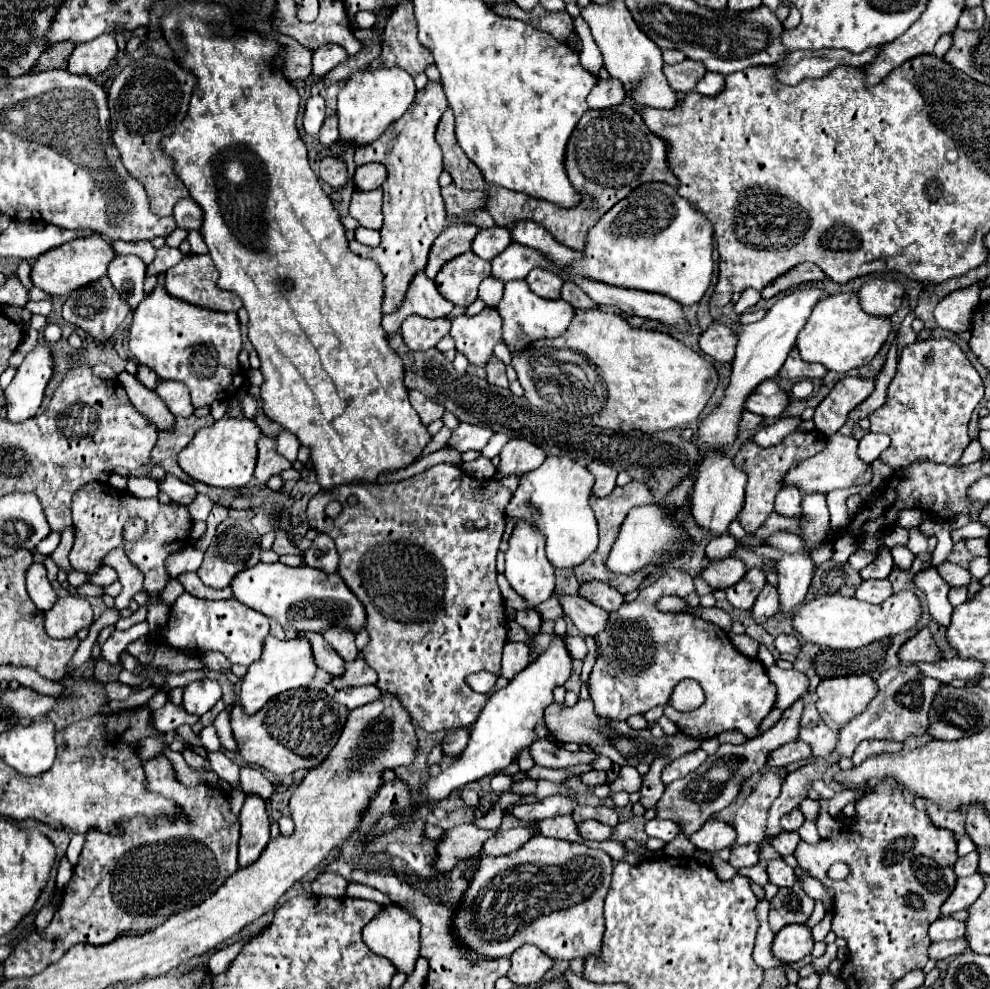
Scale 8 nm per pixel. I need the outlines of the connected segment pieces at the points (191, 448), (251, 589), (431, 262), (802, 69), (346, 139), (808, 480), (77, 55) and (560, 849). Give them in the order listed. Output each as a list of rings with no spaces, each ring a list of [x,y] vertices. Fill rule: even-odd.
[[[234,402],[226,410],[224,418],[216,420],[206,428],[200,428],[194,440],[180,450],[178,464],[190,478],[204,482],[208,486],[218,486],[218,488],[240,488],[252,480],[252,472],[258,456],[256,442],[262,432],[254,420],[248,420],[242,414],[238,416],[236,406],[238,404]]]
[[[258,562],[256,566],[238,572],[232,578],[230,588],[238,602],[274,618],[284,628],[298,632],[320,632],[330,624],[344,624],[346,628],[354,628],[354,632],[364,628],[364,606],[338,574],[324,574],[310,566],[290,568],[280,562]]]
[[[452,224],[452,226],[448,226],[436,238],[436,244],[432,246],[432,252],[430,252],[430,258],[428,258],[428,268],[424,270],[424,274],[428,278],[436,278],[438,270],[448,260],[452,260],[452,258],[456,258],[456,256],[470,250],[476,232],[478,232],[478,228],[470,226],[470,224],[460,224],[460,226]]]
[[[820,48],[820,50],[794,50],[778,66],[778,80],[784,84],[798,84],[804,78],[820,78],[836,66],[862,68],[878,56],[880,48],[868,48],[860,54],[852,54],[844,48]]]
[[[380,68],[376,72],[354,72],[344,88],[338,92],[338,130],[342,144],[364,146],[378,140],[378,136],[410,108],[416,94],[412,76],[402,68]]]
[[[840,432],[828,438],[828,446],[816,454],[814,458],[808,458],[800,464],[796,464],[788,474],[786,474],[786,486],[796,486],[804,494],[814,494],[814,492],[832,492],[836,488],[850,488],[856,486],[856,480],[870,468],[868,462],[864,462],[858,456],[858,442],[852,436],[842,436]]]
[[[108,34],[98,36],[88,44],[76,46],[76,50],[68,60],[68,72],[96,78],[112,64],[116,54],[118,54],[118,46],[114,36],[108,36]]]
[[[536,836],[520,850],[506,856],[480,854],[480,866],[464,896],[462,910],[456,914],[456,932],[468,948],[476,948],[482,956],[510,956],[522,944],[538,946],[554,960],[586,958],[600,952],[604,934],[604,896],[610,888],[612,858],[602,852],[558,838]]]

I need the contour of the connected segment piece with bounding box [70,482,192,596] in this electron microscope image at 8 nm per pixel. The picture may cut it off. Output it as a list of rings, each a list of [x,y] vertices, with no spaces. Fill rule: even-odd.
[[[88,482],[74,492],[72,520],[76,540],[70,550],[70,564],[74,570],[90,574],[96,572],[102,566],[102,558],[110,550],[122,546],[128,560],[146,576],[144,592],[150,596],[158,594],[170,580],[166,570],[166,558],[188,544],[188,536],[192,530],[192,518],[184,506],[172,508],[170,504],[158,502],[158,498],[136,498],[128,492],[114,490],[110,484],[104,482]],[[136,516],[146,522],[146,532],[136,542],[124,542],[124,526],[130,518]]]

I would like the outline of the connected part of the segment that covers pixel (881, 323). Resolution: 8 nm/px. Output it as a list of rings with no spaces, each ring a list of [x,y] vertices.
[[[856,292],[834,294],[820,300],[820,304],[812,310],[808,324],[802,328],[796,340],[796,346],[800,348],[800,356],[806,362],[820,362],[834,372],[848,372],[852,368],[870,364],[870,360],[878,354],[890,332],[892,332],[890,318],[872,316],[864,312]]]

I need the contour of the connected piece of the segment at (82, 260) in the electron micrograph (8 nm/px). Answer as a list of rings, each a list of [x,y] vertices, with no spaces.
[[[92,234],[92,236],[84,236],[78,240],[66,242],[60,248],[52,248],[52,250],[44,252],[44,256],[38,256],[36,262],[32,264],[32,282],[34,282],[34,286],[42,288],[44,292],[48,292],[52,296],[64,296],[76,288],[96,282],[102,276],[106,276],[108,264],[116,256],[110,246],[112,244],[108,240],[104,240],[100,234]]]

